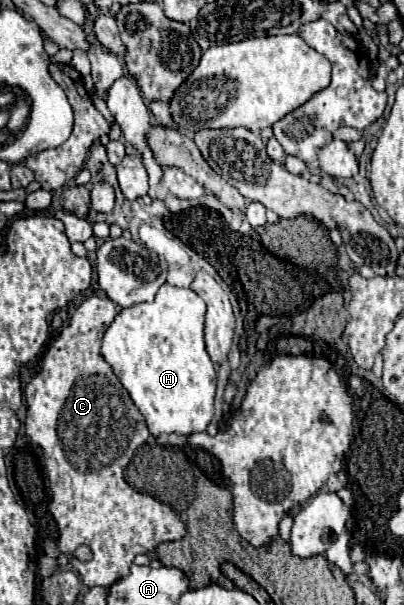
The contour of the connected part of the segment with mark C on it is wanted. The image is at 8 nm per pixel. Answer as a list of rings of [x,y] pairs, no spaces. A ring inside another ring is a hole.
[[[97,295],[85,299],[75,309],[73,317],[65,323],[59,337],[49,345],[37,377],[33,377],[25,387],[25,433],[29,441],[43,451],[43,463],[51,487],[49,511],[61,533],[59,549],[63,553],[73,553],[81,545],[87,545],[91,549],[93,557],[89,561],[71,559],[71,565],[79,571],[83,583],[89,589],[95,585],[111,587],[117,579],[129,575],[129,567],[137,555],[145,555],[159,543],[177,541],[185,535],[185,525],[171,507],[153,499],[151,495],[135,491],[123,479],[125,467],[129,465],[135,449],[149,439],[149,431],[129,393],[123,389],[123,385],[99,353],[103,333],[113,323],[115,315],[117,305],[111,299]]]

